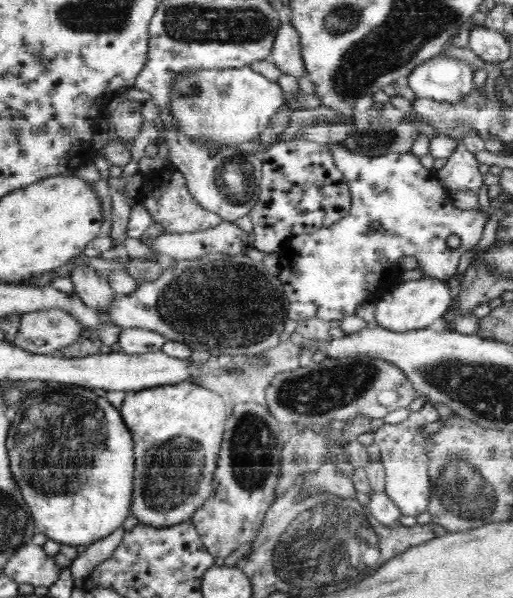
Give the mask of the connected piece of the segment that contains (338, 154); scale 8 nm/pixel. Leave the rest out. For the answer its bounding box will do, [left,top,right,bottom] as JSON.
[279,142,489,321]

